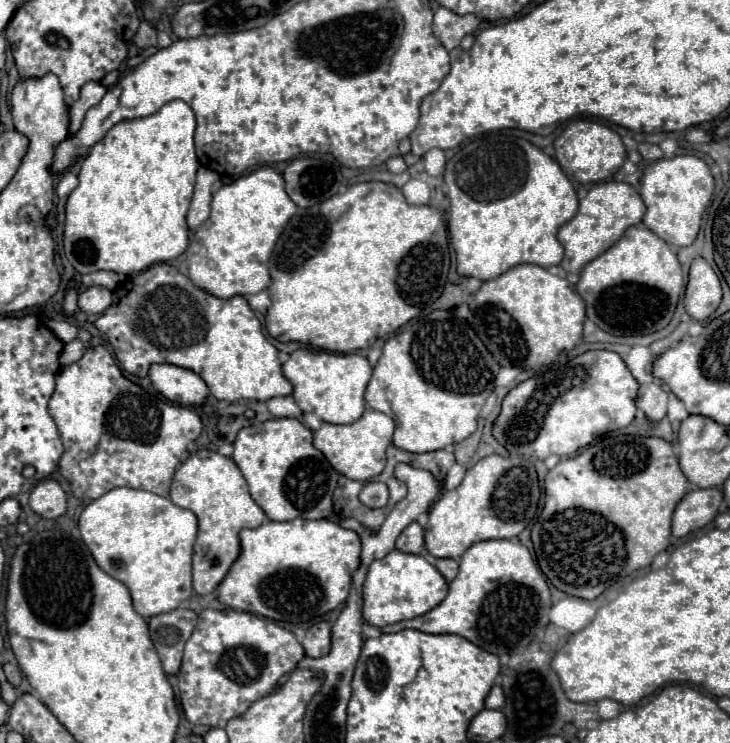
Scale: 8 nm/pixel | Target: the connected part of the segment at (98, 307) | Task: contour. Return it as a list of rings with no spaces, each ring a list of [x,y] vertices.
[[[90,286],[78,294],[78,306],[88,314],[102,314],[110,304],[112,304],[112,292],[108,288]]]

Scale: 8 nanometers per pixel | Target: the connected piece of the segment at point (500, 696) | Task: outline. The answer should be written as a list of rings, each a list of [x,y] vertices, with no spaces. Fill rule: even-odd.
[[[494,686],[490,690],[490,694],[486,696],[486,708],[494,708],[494,710],[500,710],[504,706],[504,690],[500,686]]]

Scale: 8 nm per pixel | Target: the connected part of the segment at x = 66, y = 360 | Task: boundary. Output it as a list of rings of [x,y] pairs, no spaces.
[[[72,340],[72,342],[68,342],[66,346],[64,346],[64,350],[62,350],[62,356],[60,356],[60,364],[62,366],[68,366],[68,364],[72,364],[72,362],[76,362],[76,360],[80,360],[80,356],[84,354],[84,342],[82,340]]]

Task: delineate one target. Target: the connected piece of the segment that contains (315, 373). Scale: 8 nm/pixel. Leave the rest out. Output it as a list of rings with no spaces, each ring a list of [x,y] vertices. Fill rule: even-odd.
[[[300,348],[290,354],[290,358],[282,364],[284,376],[294,386],[294,400],[302,408],[302,412],[312,412],[330,424],[352,424],[356,422],[364,410],[364,390],[370,380],[372,368],[364,356],[358,354],[330,354],[322,350]]]

